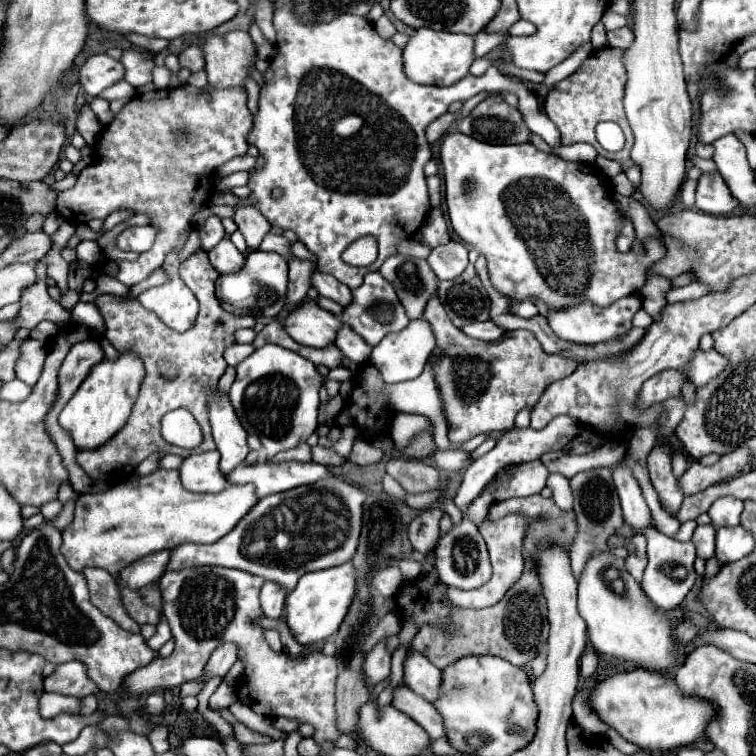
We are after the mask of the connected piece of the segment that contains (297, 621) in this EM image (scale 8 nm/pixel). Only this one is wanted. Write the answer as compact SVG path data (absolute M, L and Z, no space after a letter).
M345 562L341 566L333 566L319 572L303 574L303 578L297 582L295 590L287 596L287 626L295 634L299 644L317 644L323 638L333 636L343 618L349 612L349 606L357 594L357 572L351 562Z

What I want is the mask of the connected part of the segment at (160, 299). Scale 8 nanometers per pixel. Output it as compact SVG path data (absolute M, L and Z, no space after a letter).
M187 238L179 242L179 248L165 258L165 272L171 276L171 280L163 286L149 288L143 294L137 296L137 300L151 312L155 312L169 328L177 332L185 332L195 324L197 312L199 312L199 302L191 294L191 290L181 282L177 270L179 270L179 260L177 252L183 248Z

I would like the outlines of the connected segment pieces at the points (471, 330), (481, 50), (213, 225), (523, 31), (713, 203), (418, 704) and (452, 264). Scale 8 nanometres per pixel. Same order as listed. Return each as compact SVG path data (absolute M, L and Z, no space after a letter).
M489 320L487 322L473 322L473 324L467 324L461 328L463 334L467 334L469 338L477 338L477 340L487 340L487 342L495 342L503 336L503 330L495 324L491 324Z
M479 32L479 34L475 36L477 58L489 54L493 48L497 48L499 44L503 44L505 38L507 38L507 32Z
M209 216L203 226L199 228L199 238L201 238L201 246L203 250L211 250L215 248L223 238L225 238L225 230L223 230L223 224L221 224L221 218L219 216Z
M519 20L509 28L509 34L511 36L529 36L529 34L535 34L535 26L527 20Z
M703 174L697 186L697 208L707 214L731 214L739 206L739 200L731 194L721 174Z
M399 686L393 690L391 704L403 714L407 714L409 718L413 718L423 730L427 730L431 738L445 738L445 726L443 726L441 714L435 710L431 702L427 702L425 698L419 698L407 686Z
M451 240L449 244L433 248L427 262L439 280L451 280L451 278L459 276L469 264L467 246Z

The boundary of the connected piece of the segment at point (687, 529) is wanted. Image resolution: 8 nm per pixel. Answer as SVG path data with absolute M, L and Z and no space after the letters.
M695 520L683 522L683 524L679 526L679 530L677 530L677 534L675 534L673 538L675 538L675 540L691 540L691 536L693 536L693 530L695 530L695 526L697 526L697 522L695 522Z

